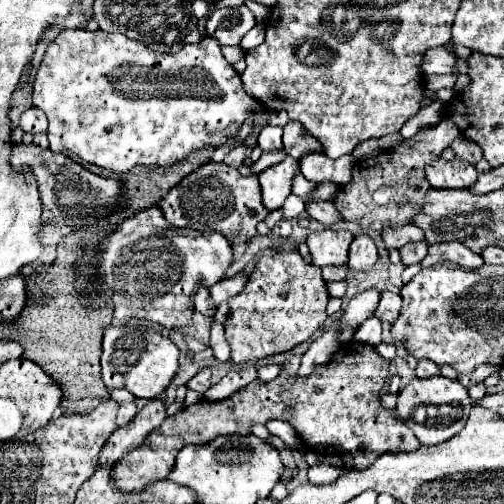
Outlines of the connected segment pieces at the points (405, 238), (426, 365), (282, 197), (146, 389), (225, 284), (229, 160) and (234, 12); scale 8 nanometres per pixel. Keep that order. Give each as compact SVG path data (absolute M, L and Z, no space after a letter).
M404 225L404 227L386 227L382 231L382 239L386 249L400 249L410 241L426 241L424 231L416 225Z
M420 359L418 367L416 367L416 377L418 379L428 379L428 377L436 377L440 375L440 367L428 359Z
M286 155L280 163L268 167L258 175L262 187L262 201L268 211L280 209L284 205L292 189L292 179L298 171L298 161L292 161L292 157Z
M110 325L104 333L102 347L102 379L108 389L128 389L136 397L158 399L176 377L180 351L170 339L158 335L152 329L134 325Z
M240 271L240 273L236 273L236 275L232 275L232 277L228 277L228 279L222 279L222 281L218 281L216 285L212 285L212 287L210 287L210 299L212 299L212 303L218 305L218 303L228 301L228 299L232 299L234 295L238 295L238 293L244 289L248 277L250 277L248 273Z
M242 143L240 147L234 147L226 157L224 157L224 163L226 165L230 165L230 167L238 167L242 161L244 161L244 157L246 157L246 145Z
M246 5L214 9L206 23L206 33L220 41L220 45L238 45L240 39L256 25L252 11Z

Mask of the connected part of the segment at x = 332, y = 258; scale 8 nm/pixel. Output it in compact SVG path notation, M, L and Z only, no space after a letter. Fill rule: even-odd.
M324 229L316 231L308 237L306 245L312 255L312 263L316 267L342 267L348 261L348 247L352 243L354 235L348 231L334 231L334 229Z

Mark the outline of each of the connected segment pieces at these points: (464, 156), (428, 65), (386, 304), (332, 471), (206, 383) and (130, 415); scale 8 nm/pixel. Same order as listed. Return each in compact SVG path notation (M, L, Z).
M462 135L450 145L450 149L456 153L458 159L468 161L470 165L476 165L482 159L482 149L474 141L470 141L470 139L462 137Z
M444 45L444 47L434 47L428 49L428 53L424 53L424 61L422 61L422 73L428 75L444 75L444 73L452 73L456 63L456 57L452 55L452 51Z
M384 291L382 297L380 297L380 303L378 303L378 309L376 309L376 317L378 317L380 321L394 323L396 317L398 317L400 305L402 305L402 297L400 297L398 293Z
M318 463L318 465L312 465L312 467L308 469L308 479L310 479L310 483L314 483L314 485L330 485L330 483L334 483L338 477L340 477L340 469L334 467L334 465Z
M204 367L202 371L198 371L198 375L194 375L190 381L188 381L188 389L194 389L198 393L204 393L210 389L210 375L212 375L212 369L210 367Z
M124 403L124 405L120 405L118 417L116 417L116 425L118 425L118 427L128 425L128 423L134 419L134 415L136 415L136 405L134 405L134 403Z

